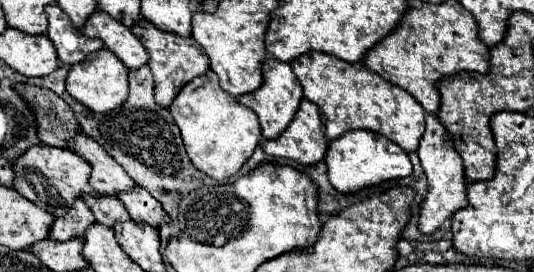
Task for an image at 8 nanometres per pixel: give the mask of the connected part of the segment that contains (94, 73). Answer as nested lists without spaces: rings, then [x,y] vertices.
[[[102,48],[94,54],[88,54],[84,62],[70,68],[66,78],[66,92],[70,92],[74,100],[94,112],[108,112],[116,106],[122,106],[128,98],[128,68],[108,48]]]

